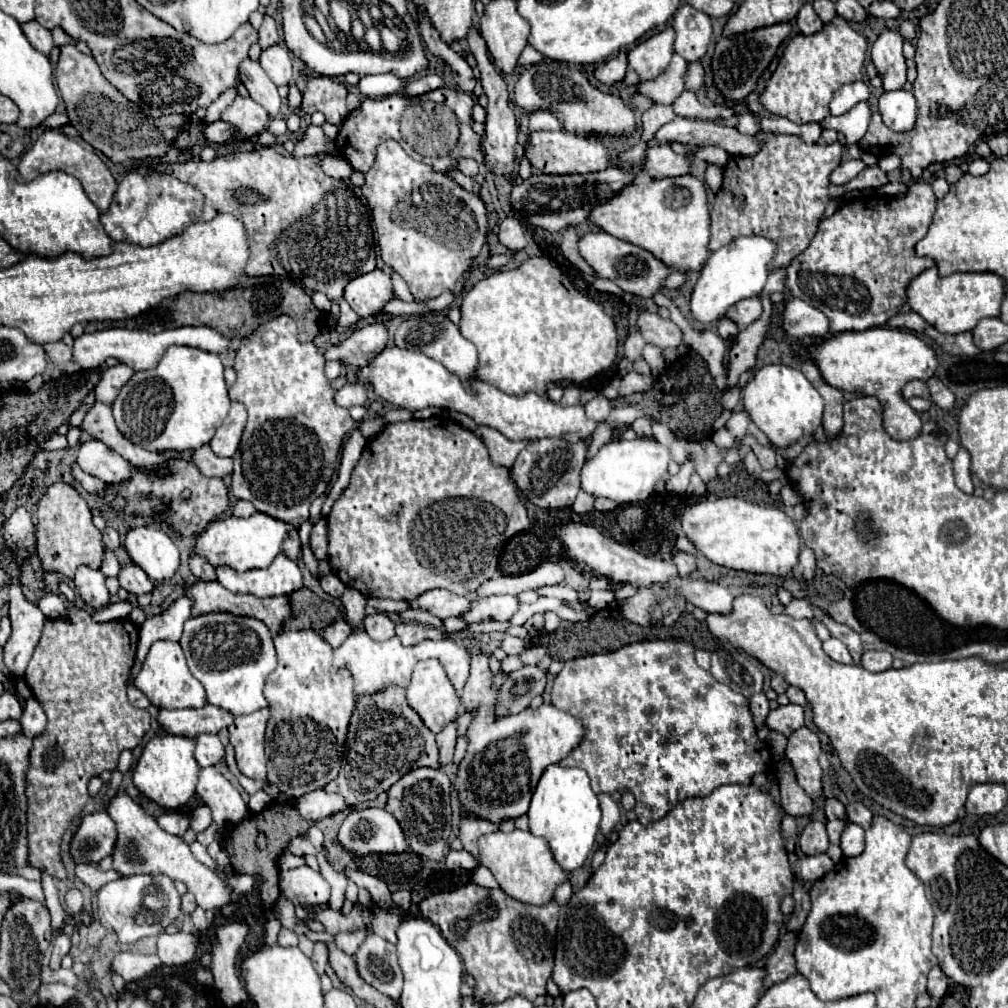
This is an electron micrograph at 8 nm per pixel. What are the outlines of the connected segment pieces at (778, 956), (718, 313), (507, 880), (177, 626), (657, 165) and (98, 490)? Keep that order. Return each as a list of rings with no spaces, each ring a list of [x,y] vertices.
[[[786,932],[784,938],[778,942],[774,954],[770,954],[770,958],[766,962],[766,970],[768,970],[768,976],[764,982],[766,988],[798,974],[796,960],[794,960],[794,948],[798,942],[798,934],[800,932]]]
[[[760,234],[736,238],[730,244],[722,246],[720,250],[712,252],[692,290],[690,310],[694,318],[700,322],[714,322],[722,318],[726,310],[734,306],[738,300],[758,296],[768,280],[776,252],[778,252],[778,244]]]
[[[514,828],[512,832],[492,832],[484,834],[478,840],[478,852],[480,852],[480,866],[486,866],[494,878],[498,880],[500,888],[514,900],[532,904],[532,906],[544,906],[552,894],[554,888],[570,878],[552,858],[550,848],[544,838],[534,836],[532,832],[524,832]]]
[[[186,596],[178,598],[170,606],[166,606],[162,612],[146,618],[146,622],[140,626],[140,640],[138,640],[138,650],[136,650],[136,662],[130,670],[128,684],[134,680],[134,676],[140,672],[140,666],[144,662],[144,656],[152,642],[156,640],[180,640],[182,626],[191,616],[192,600]]]
[[[656,144],[648,148],[646,168],[652,178],[686,176],[692,170],[692,160],[684,154],[676,154],[670,144]]]
[[[72,466],[72,474],[74,474],[74,478],[84,486],[84,490],[90,492],[90,494],[94,494],[94,496],[98,496],[98,494],[102,496],[102,494],[106,492],[106,488],[108,488],[102,480],[98,480],[98,478],[82,472],[78,466]]]

